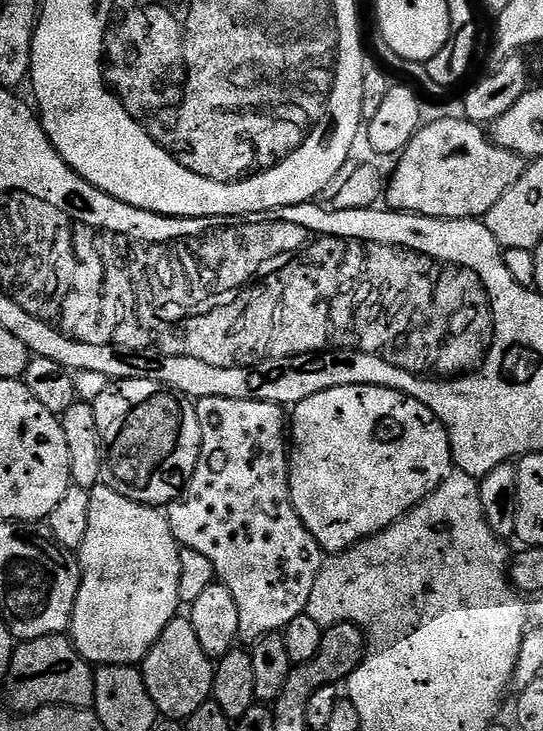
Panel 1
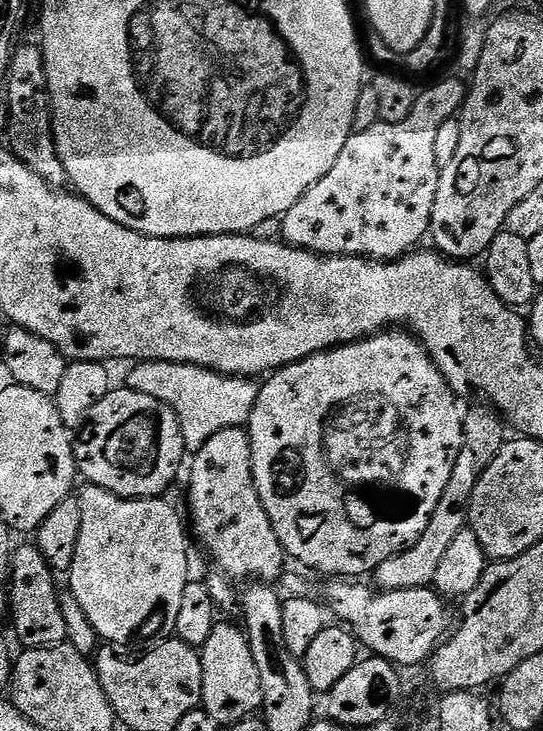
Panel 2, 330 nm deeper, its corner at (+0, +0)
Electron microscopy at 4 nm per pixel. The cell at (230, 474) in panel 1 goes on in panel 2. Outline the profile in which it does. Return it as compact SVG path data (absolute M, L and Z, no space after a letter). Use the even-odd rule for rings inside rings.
M228 427L220 429L214 434L206 443L194 452L191 457L192 460L192 473L188 476L188 512L192 515L192 524L190 520L190 532L202 547L208 551L208 556L217 564L219 571L227 576L233 582L276 582L280 576L280 571L284 568L284 560L286 561L286 553L284 547L278 542L278 534L274 534L274 526L270 522L270 518L266 514L266 510L262 506L262 502L258 498L258 490L254 486L254 478L252 477L252 459L250 458L250 438L247 431L243 427Z

